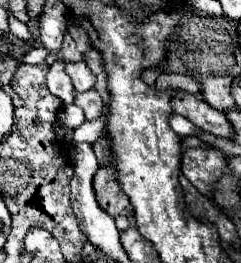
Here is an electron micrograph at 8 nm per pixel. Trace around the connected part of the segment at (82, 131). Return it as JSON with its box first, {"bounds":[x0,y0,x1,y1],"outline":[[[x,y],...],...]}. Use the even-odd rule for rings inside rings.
{"bounds":[74,118,104,144],"outline":[[[96,118],[96,120],[86,120],[82,126],[78,126],[74,130],[74,138],[76,140],[82,140],[82,142],[88,142],[88,144],[94,144],[104,132],[104,118]]]}

